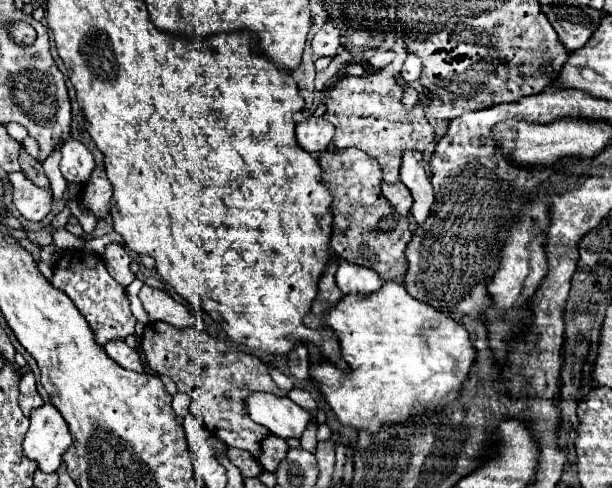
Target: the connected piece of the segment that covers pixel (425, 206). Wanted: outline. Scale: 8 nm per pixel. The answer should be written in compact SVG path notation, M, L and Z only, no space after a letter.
M413 149L403 151L399 179L411 191L411 197L413 197L411 213L413 213L415 221L423 223L429 217L429 209L433 205L433 185L423 169L421 151L413 151Z

